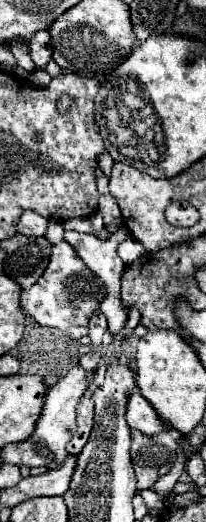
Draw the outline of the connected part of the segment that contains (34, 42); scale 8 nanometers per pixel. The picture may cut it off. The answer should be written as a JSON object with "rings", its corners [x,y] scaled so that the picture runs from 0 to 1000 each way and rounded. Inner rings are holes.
{"rings":[[[184,57],[146,77],[146,107],[184,130],[214,130],[233,115],[252,111],[252,88],[243,88],[243,65],[233,57]]]}

